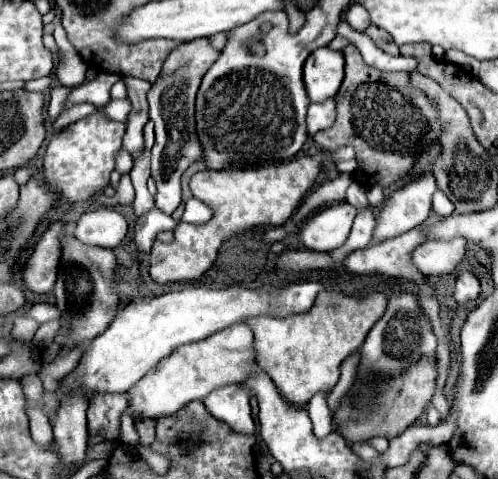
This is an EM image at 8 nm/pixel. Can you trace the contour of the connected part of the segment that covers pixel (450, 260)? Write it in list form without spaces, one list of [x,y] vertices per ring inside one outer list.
[[[452,238],[448,242],[428,240],[414,250],[412,260],[424,276],[442,276],[456,270],[456,266],[464,260],[464,252],[464,238]]]

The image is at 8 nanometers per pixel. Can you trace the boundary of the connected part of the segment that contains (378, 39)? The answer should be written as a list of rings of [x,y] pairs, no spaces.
[[[370,26],[370,28],[366,30],[366,34],[368,34],[384,52],[388,52],[388,54],[400,54],[400,52],[398,52],[398,46],[392,42],[392,36],[390,36],[386,30],[380,30],[378,26]]]

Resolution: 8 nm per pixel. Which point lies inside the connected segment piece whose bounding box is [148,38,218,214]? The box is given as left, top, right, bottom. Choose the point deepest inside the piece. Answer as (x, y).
(177, 147)

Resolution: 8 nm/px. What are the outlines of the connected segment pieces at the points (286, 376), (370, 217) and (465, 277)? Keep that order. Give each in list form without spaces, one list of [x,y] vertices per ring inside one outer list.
[[[386,286],[376,288],[374,296],[324,294],[324,304],[318,304],[312,312],[288,318],[260,316],[246,322],[248,326],[252,326],[256,338],[260,366],[288,402],[304,406],[316,392],[332,390],[336,386],[340,378],[340,364],[344,362],[344,358],[362,346],[370,328],[382,318],[386,310],[388,290],[390,288]]]
[[[362,208],[362,210],[358,210],[346,246],[342,246],[340,250],[336,250],[334,254],[336,254],[338,258],[344,258],[346,254],[350,254],[350,252],[354,252],[354,250],[366,248],[366,240],[372,240],[374,224],[376,224],[376,220],[374,220],[374,214],[372,214],[370,208]]]
[[[458,272],[456,276],[456,290],[454,290],[454,298],[458,304],[470,304],[480,296],[482,288],[478,278],[472,272]]]

